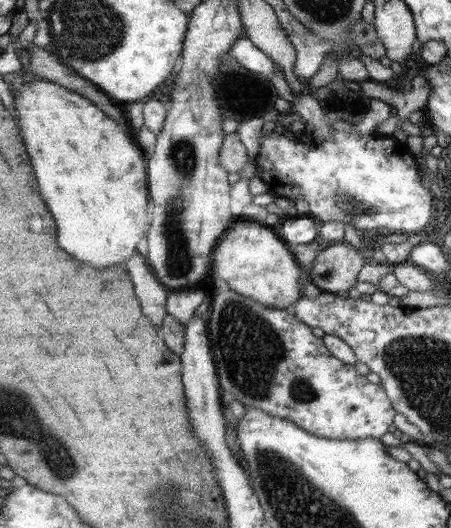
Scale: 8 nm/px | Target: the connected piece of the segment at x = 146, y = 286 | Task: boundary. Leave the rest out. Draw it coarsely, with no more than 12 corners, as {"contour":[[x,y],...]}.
{"contour":[[134,253],[125,264],[146,315],[162,327],[168,289],[147,258]]}

